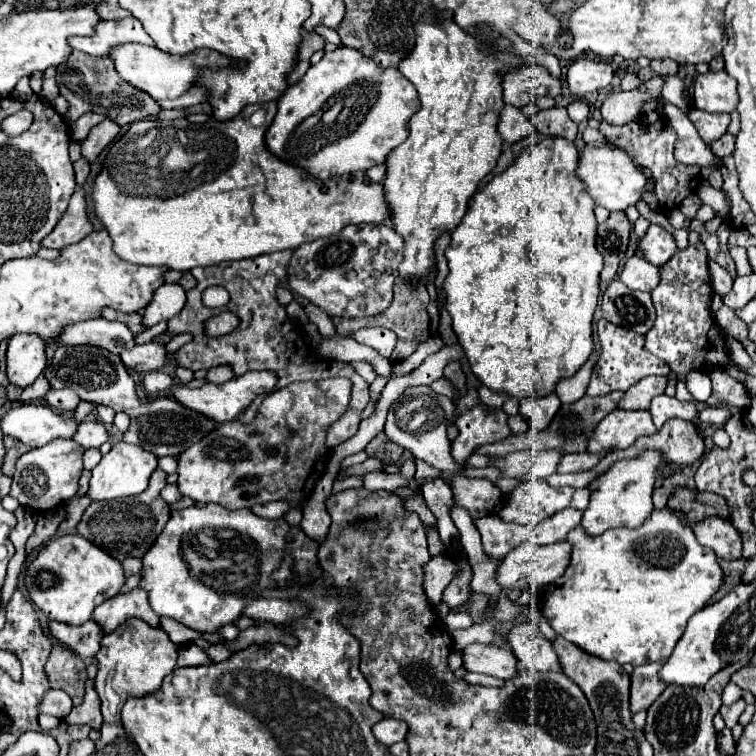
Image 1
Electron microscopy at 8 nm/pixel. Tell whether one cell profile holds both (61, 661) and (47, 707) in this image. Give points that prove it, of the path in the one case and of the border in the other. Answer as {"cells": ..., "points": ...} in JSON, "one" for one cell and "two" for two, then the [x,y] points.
{"cells":"two","points":[[51,689],[63,690],[64,692],[66,692],[66,694],[68,694],[68,696],[71,696],[73,698]]}

